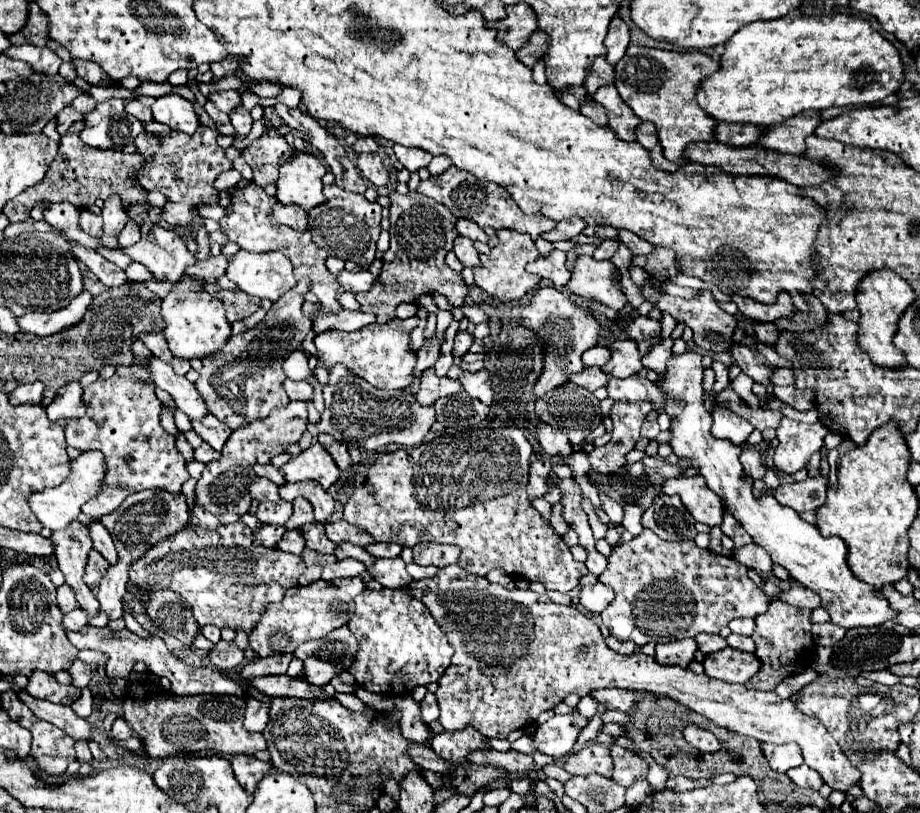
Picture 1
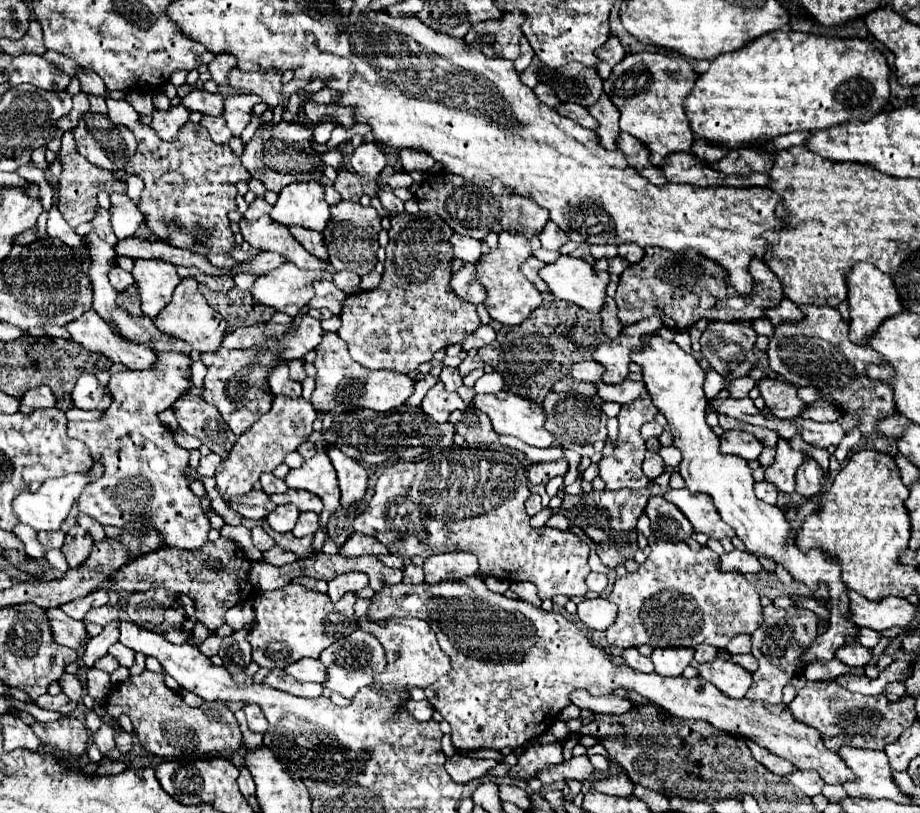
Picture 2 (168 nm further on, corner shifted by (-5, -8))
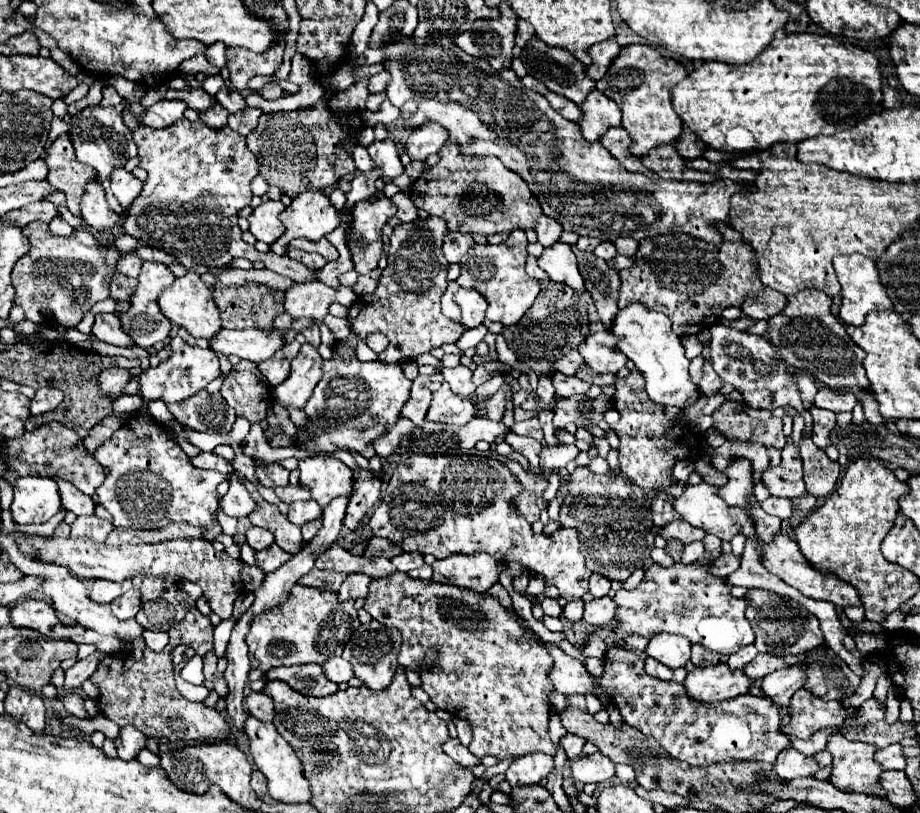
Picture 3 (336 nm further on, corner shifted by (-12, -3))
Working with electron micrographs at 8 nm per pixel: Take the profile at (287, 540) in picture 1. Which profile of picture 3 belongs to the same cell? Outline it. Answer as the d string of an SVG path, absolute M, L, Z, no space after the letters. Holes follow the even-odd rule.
M276 543L258 551L256 553L256 565L264 571L264 573L272 573L274 569L278 569L280 565L284 565L292 555L284 549L280 549Z

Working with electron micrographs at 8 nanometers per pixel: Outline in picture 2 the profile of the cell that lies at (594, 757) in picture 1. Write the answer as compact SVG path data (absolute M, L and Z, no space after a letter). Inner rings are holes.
M625 774L597 780L593 784L593 788L601 790L605 794L613 794L613 796L633 796L633 782L629 782L629 778Z

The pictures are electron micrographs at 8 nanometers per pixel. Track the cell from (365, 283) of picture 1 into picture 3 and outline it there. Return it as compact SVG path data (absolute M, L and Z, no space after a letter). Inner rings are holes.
M306 281L306 283L294 283L290 289L286 289L284 303L286 313L290 313L292 319L310 317L314 321L322 321L328 315L330 303L342 303L350 307L354 299L356 293L352 289L340 287L336 291L320 281Z

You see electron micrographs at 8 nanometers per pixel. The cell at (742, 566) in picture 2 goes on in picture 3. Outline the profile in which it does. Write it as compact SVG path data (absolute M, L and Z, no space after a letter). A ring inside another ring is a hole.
M722 553L710 567L710 573L714 573L716 577L728 577L730 573L734 573L740 567L740 557L736 557L734 553Z

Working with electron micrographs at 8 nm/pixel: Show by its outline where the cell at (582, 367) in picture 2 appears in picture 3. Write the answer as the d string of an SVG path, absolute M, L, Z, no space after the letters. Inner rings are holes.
M572 349L570 353L566 353L562 359L558 359L558 363L554 363L554 369L556 371L562 371L562 373L566 373L566 375L576 375L582 367L586 367L586 361L582 359L582 355L576 351L576 349Z

